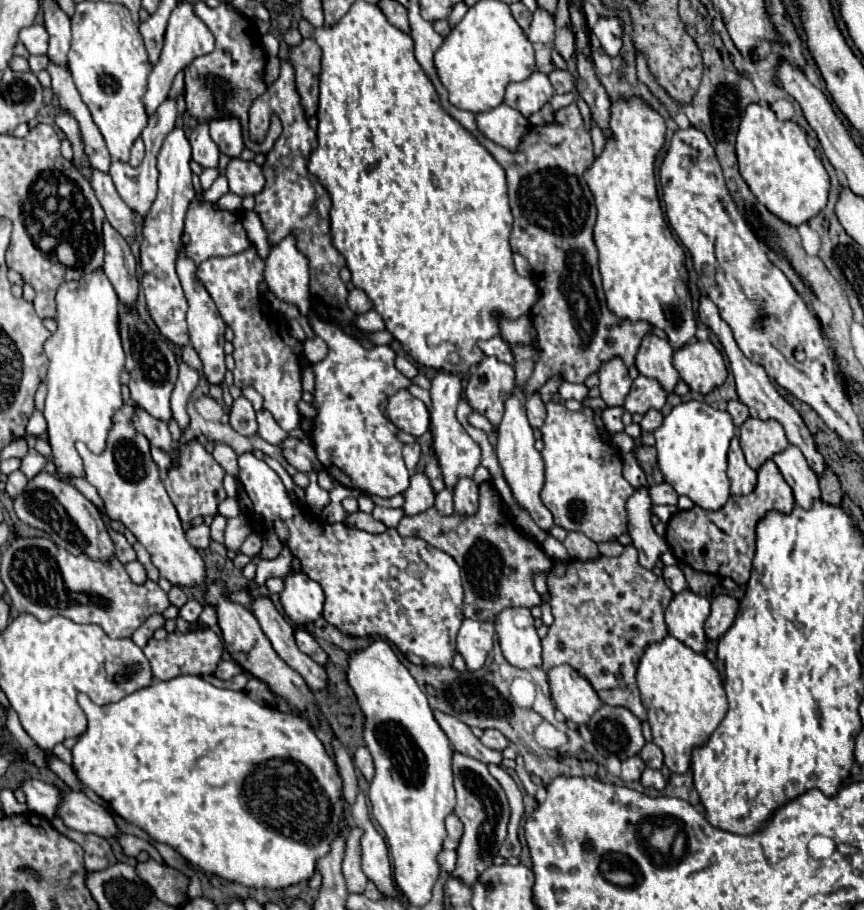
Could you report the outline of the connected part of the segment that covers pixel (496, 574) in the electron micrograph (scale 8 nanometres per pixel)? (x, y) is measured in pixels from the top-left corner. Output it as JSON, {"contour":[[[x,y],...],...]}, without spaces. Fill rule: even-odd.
{"contour":[[[491,482],[479,484],[479,508],[475,516],[459,516],[457,512],[451,516],[439,516],[433,506],[427,512],[405,516],[399,522],[397,532],[401,536],[423,538],[427,544],[455,558],[463,576],[465,618],[495,620],[495,616],[505,608],[533,608],[541,604],[541,596],[533,586],[533,574],[537,570],[551,570],[553,560],[525,532],[519,532],[509,516],[503,514],[501,496]]]}

